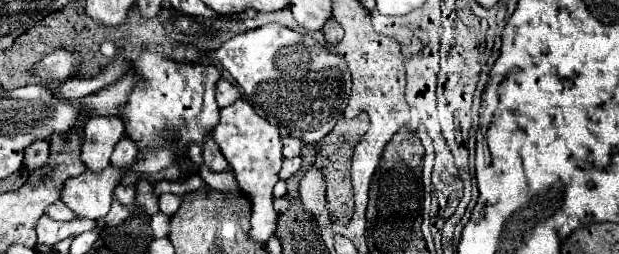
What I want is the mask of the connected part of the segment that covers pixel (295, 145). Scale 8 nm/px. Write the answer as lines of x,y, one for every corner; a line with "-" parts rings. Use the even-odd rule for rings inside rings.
285,136
285,138
283,138
283,156
285,156
285,158
299,156
299,154
301,154
301,146
303,146
301,140
291,138
291,136

